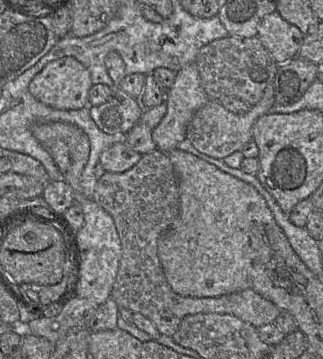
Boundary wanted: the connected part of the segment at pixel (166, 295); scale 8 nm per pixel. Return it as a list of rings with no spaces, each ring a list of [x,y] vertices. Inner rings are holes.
[[[156,149],[123,173],[106,172],[96,184],[93,200],[112,216],[121,242],[122,258],[111,291],[119,308],[142,314],[169,337],[184,317],[198,313],[234,315],[255,328],[275,322],[281,310],[251,289],[200,298],[181,296],[170,287],[158,257],[158,240],[179,213],[178,177],[167,153]]]

